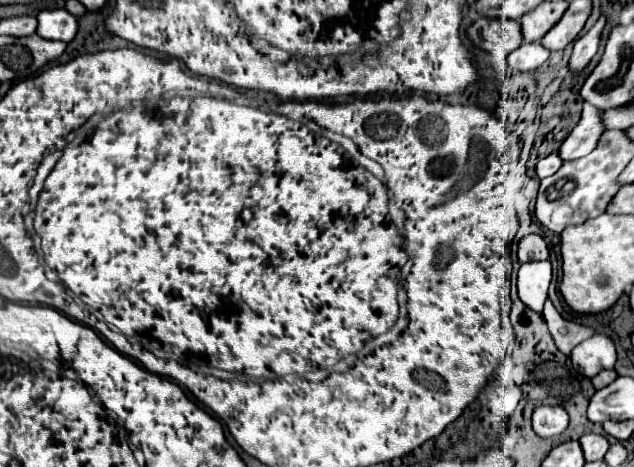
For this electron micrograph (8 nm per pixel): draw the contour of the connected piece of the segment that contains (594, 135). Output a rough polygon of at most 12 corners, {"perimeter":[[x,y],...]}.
{"perimeter":[[584,103],[580,123],[558,151],[562,161],[588,155],[604,131],[600,109]]}

